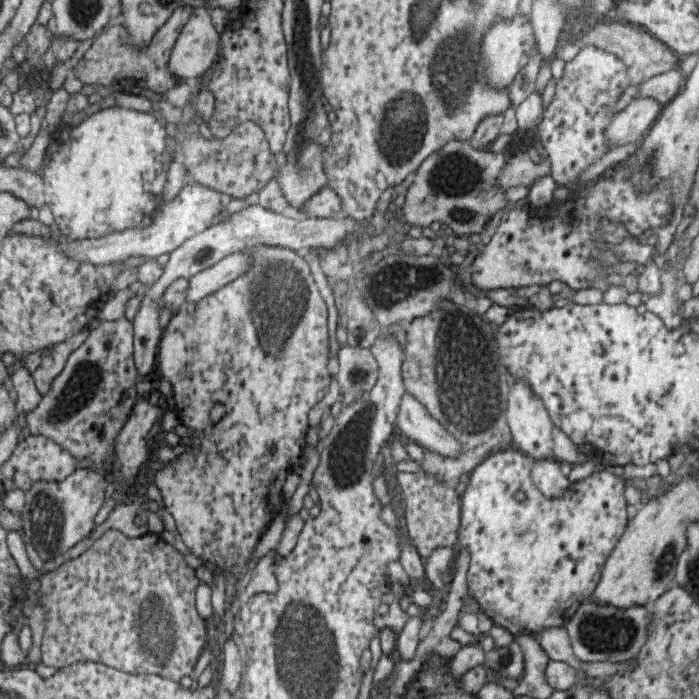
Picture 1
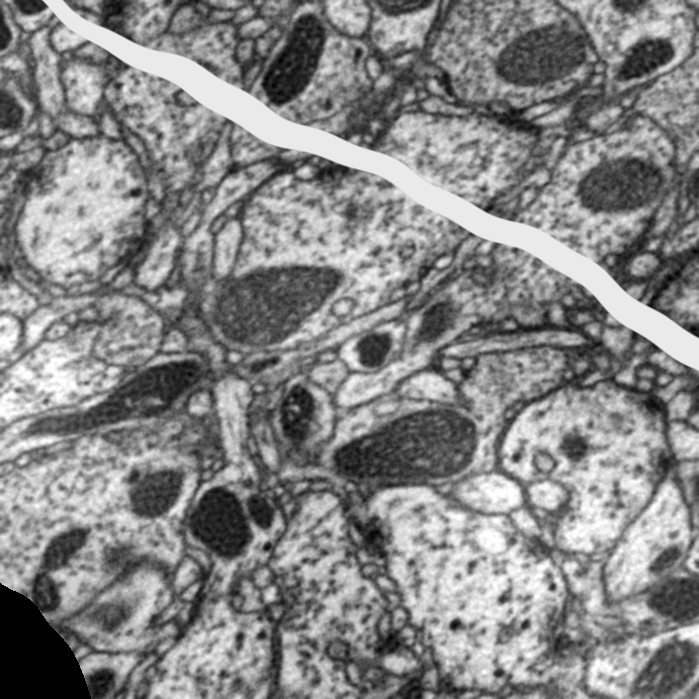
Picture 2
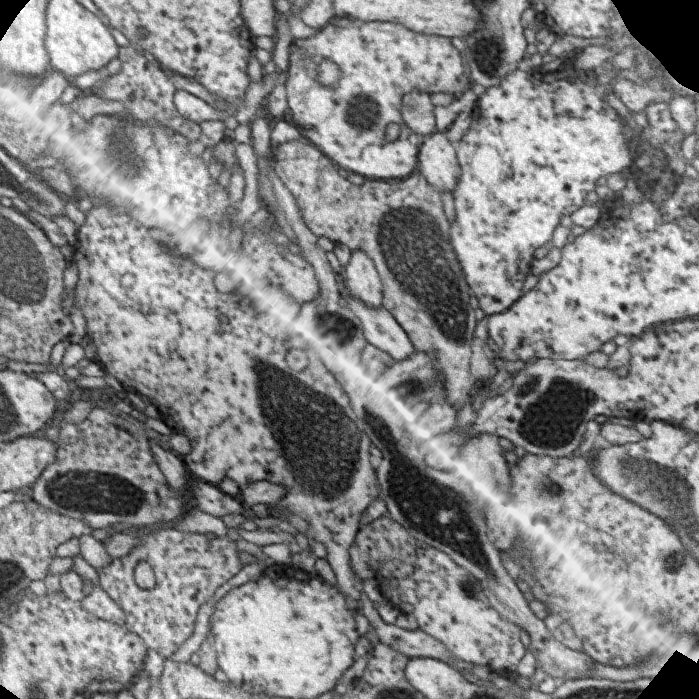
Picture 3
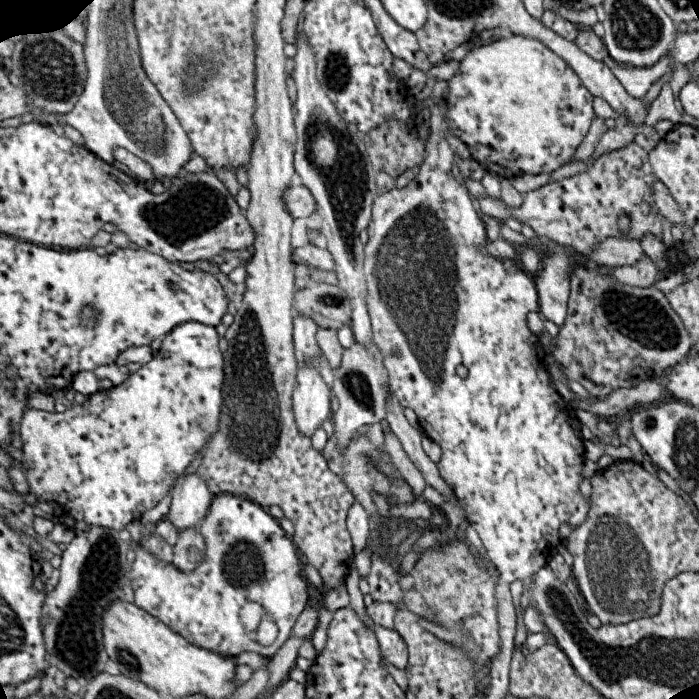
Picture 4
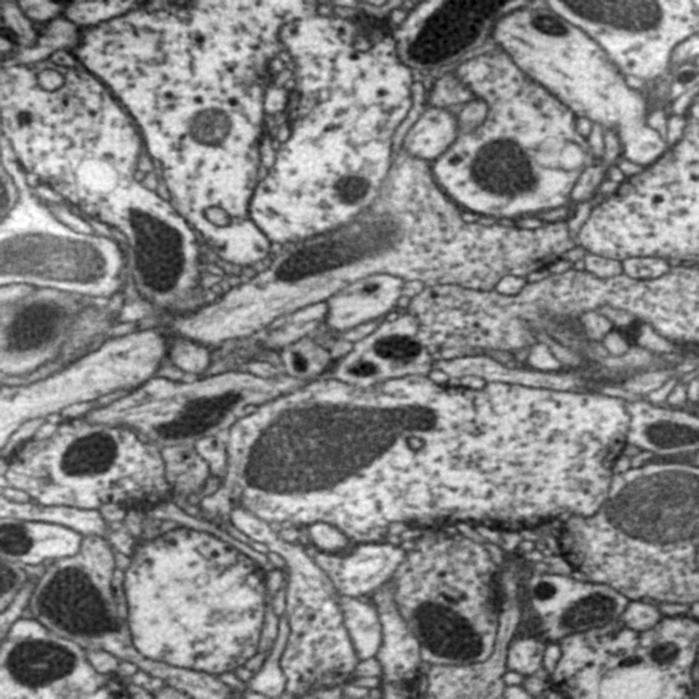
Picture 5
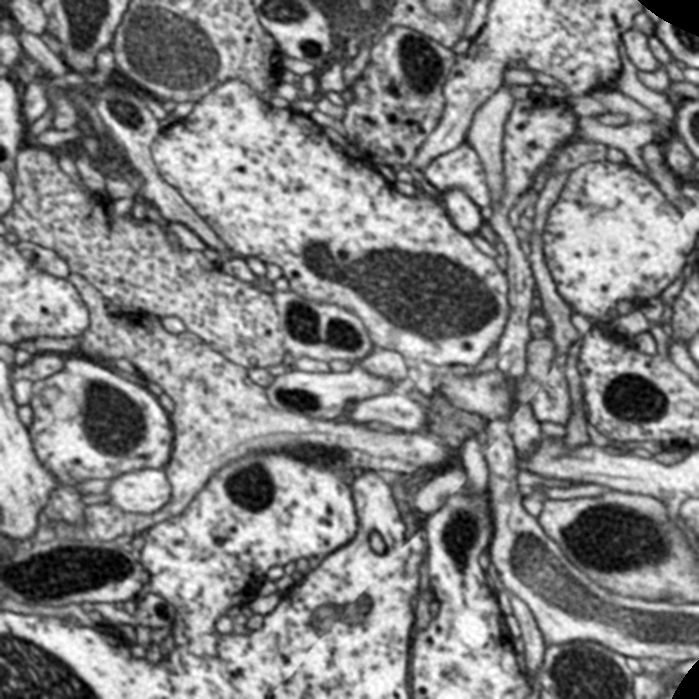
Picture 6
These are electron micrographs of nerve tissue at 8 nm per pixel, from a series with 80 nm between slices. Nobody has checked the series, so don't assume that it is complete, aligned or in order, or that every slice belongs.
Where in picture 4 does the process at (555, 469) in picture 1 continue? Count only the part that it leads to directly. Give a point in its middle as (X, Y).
(191, 547)

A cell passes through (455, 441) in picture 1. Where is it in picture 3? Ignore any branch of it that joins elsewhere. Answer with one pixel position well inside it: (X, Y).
(361, 278)

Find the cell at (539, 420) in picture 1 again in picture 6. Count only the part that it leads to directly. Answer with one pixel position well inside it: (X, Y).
(145, 491)

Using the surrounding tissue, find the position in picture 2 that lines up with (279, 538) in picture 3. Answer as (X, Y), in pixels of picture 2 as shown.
(177, 240)

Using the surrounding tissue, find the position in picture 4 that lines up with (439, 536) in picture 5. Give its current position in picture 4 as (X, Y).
(555, 354)

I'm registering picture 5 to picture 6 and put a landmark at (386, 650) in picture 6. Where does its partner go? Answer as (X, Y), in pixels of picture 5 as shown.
(152, 109)

